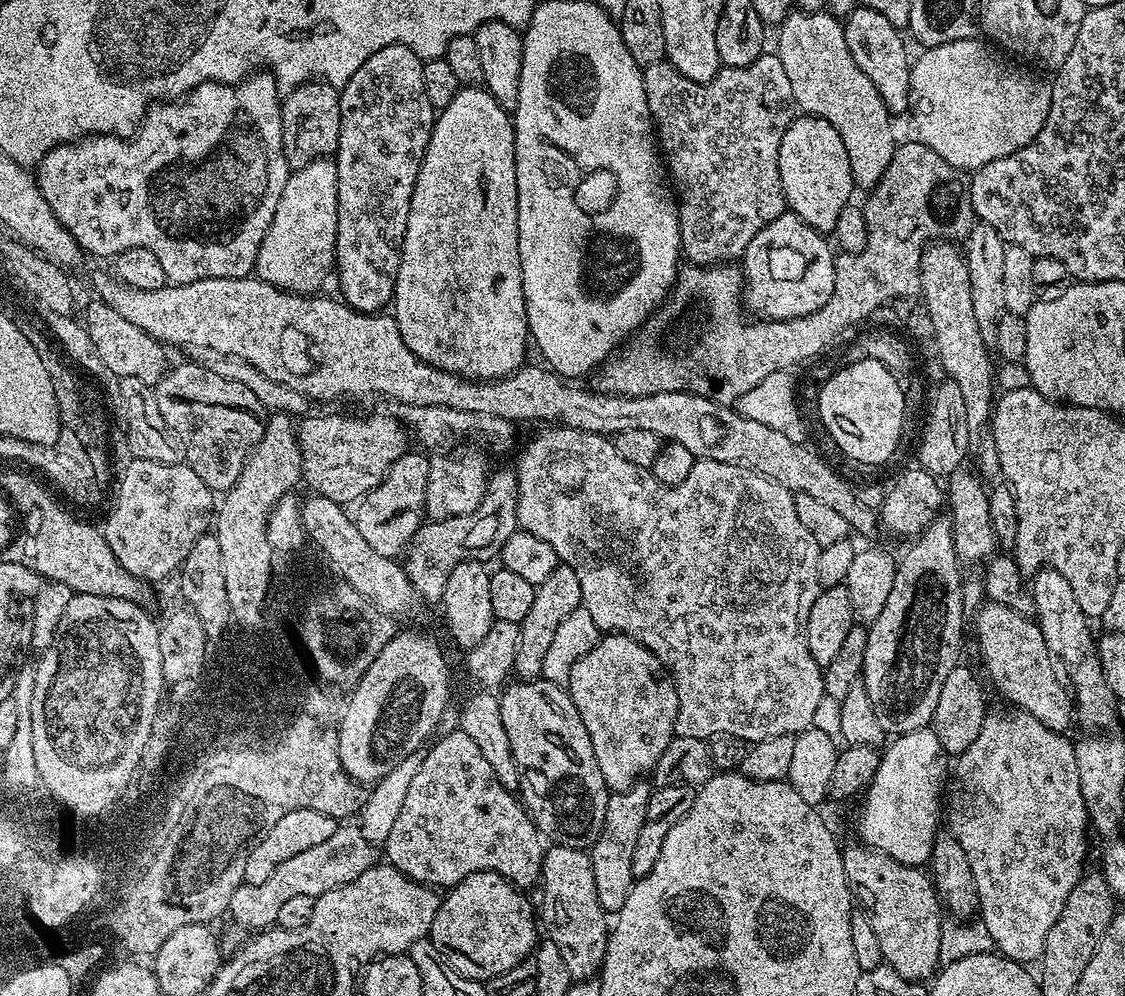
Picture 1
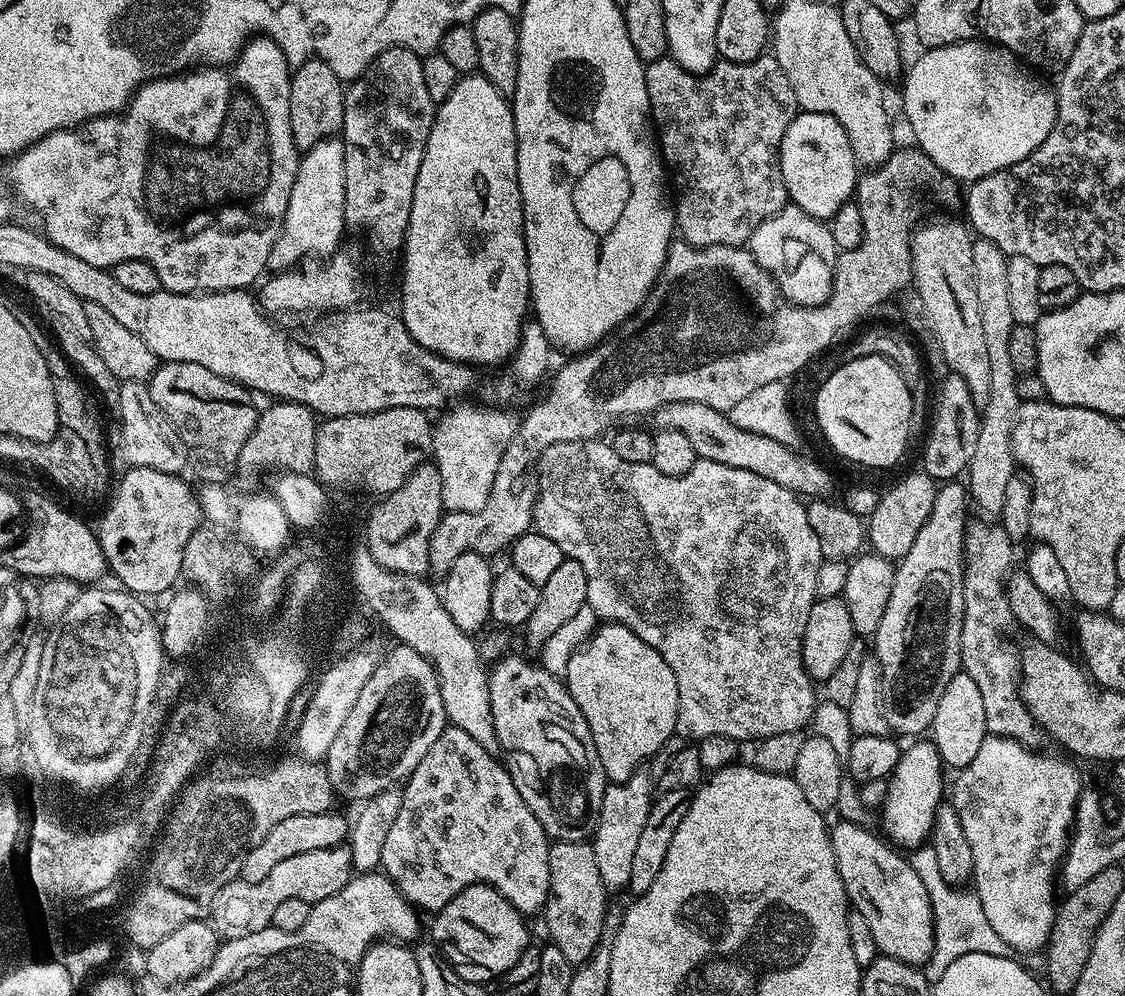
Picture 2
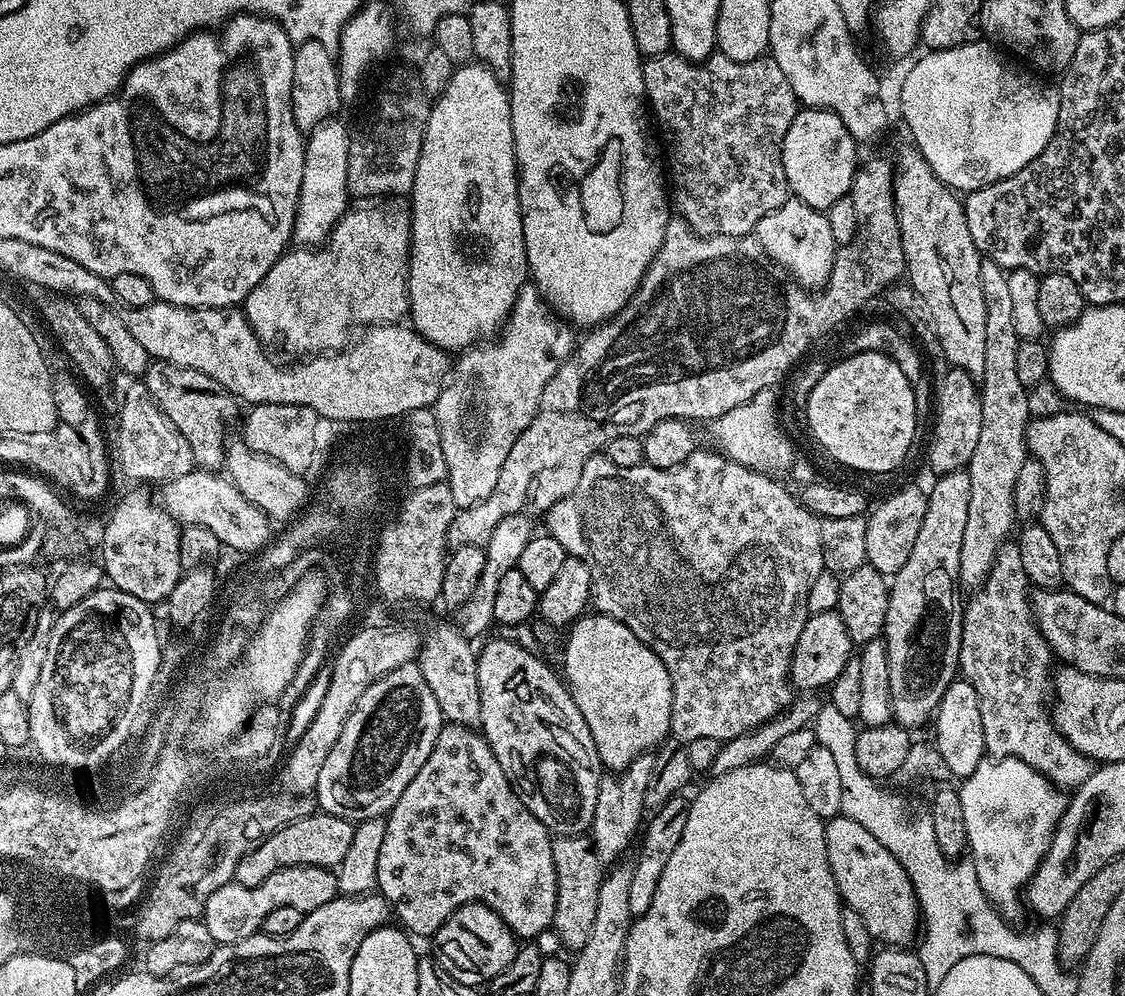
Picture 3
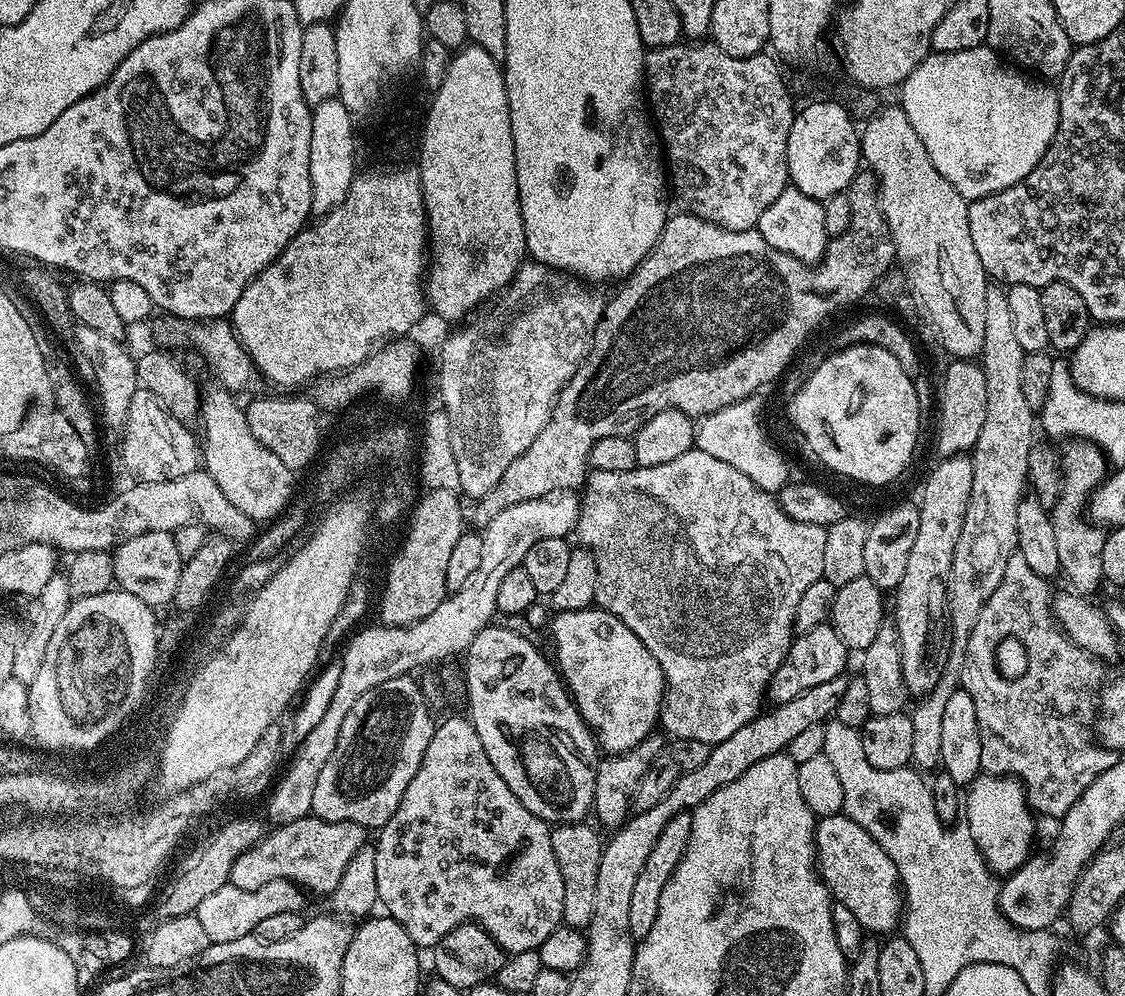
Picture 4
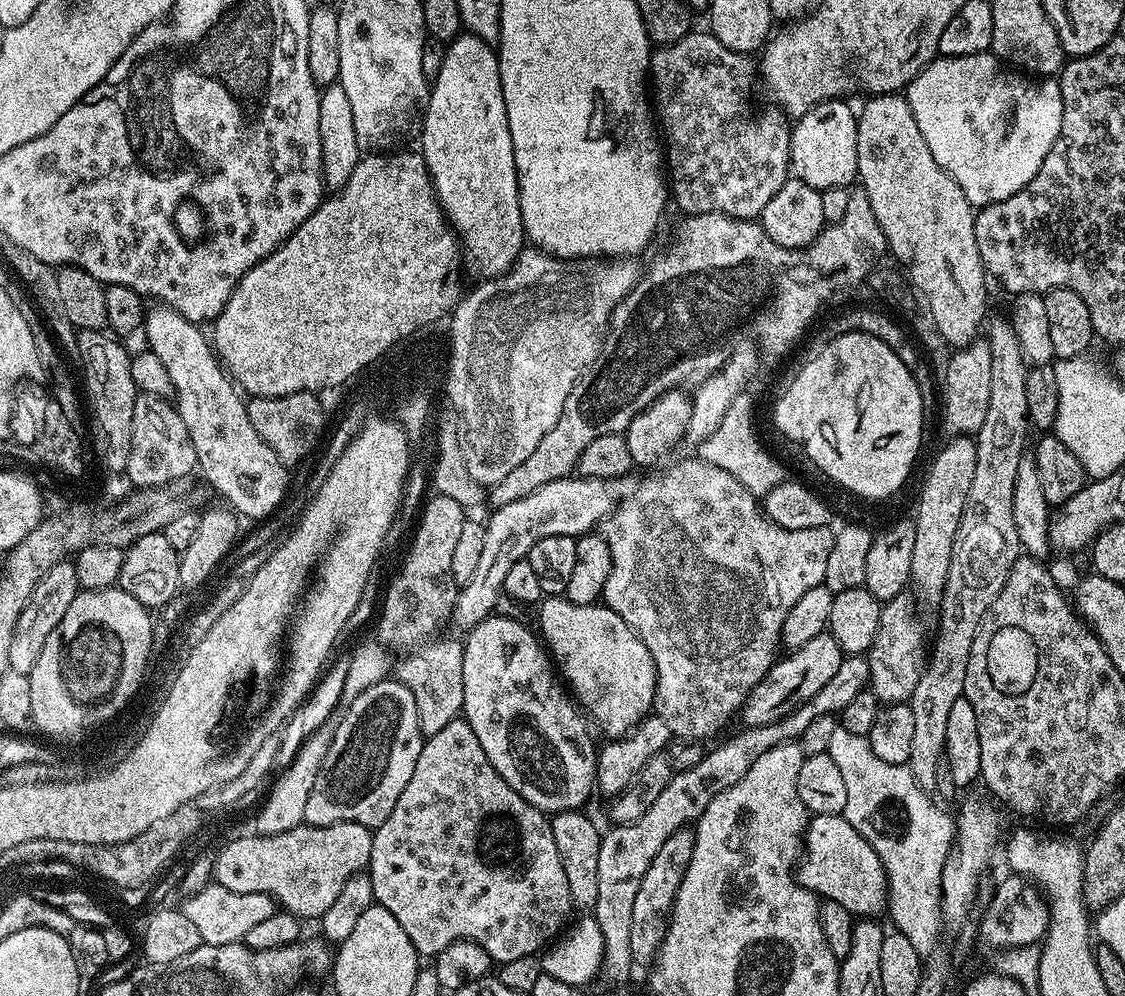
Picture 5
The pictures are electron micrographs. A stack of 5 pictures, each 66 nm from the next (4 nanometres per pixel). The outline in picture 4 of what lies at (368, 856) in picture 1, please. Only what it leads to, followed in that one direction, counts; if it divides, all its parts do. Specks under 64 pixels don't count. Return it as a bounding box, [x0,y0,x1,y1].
[194,880,306,944]

